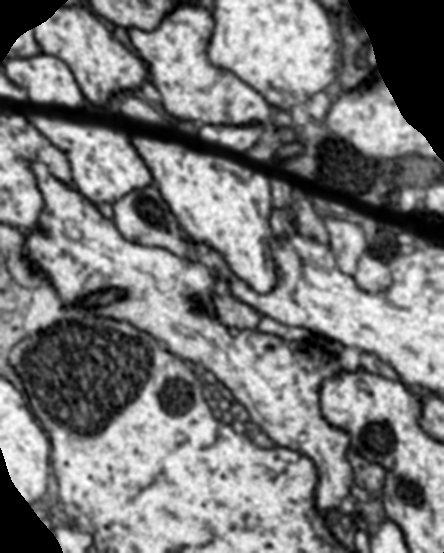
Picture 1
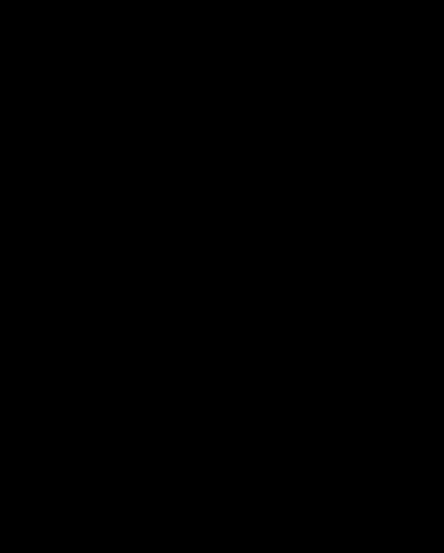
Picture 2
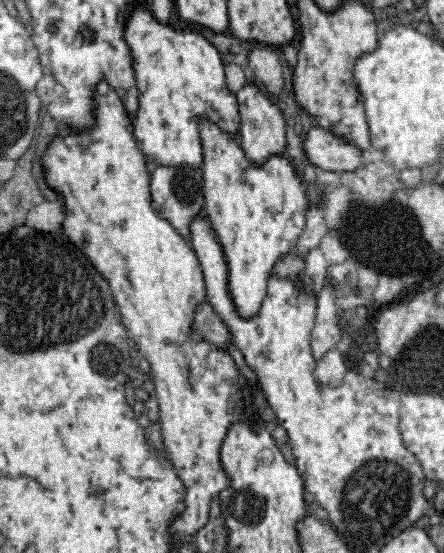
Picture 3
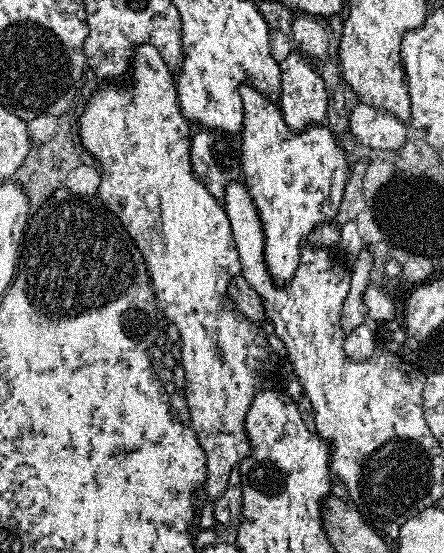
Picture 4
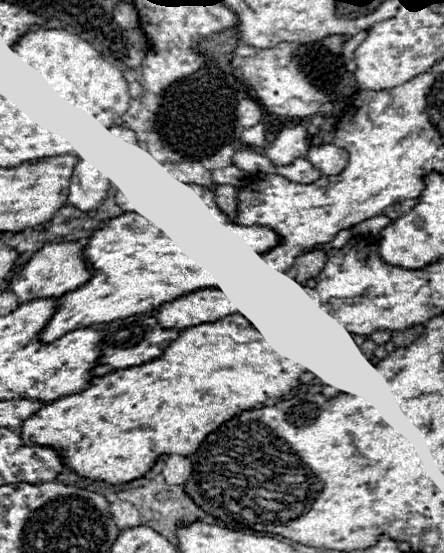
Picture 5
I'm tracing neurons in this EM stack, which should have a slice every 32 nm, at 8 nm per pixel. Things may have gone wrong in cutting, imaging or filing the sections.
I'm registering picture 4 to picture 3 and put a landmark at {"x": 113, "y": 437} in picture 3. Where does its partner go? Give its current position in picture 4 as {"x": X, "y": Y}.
{"x": 138, "y": 401}

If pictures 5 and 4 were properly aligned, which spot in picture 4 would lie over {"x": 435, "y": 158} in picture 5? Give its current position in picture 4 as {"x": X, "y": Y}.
{"x": 350, "y": 447}

